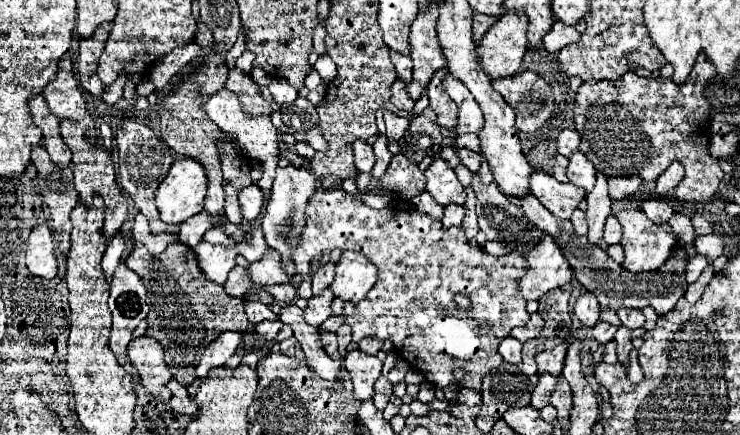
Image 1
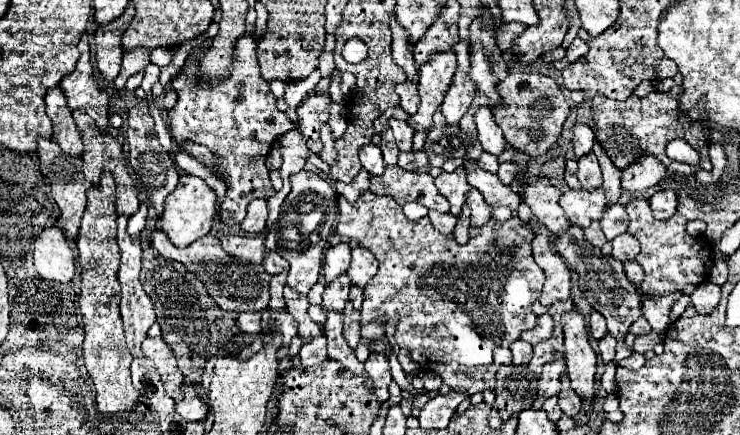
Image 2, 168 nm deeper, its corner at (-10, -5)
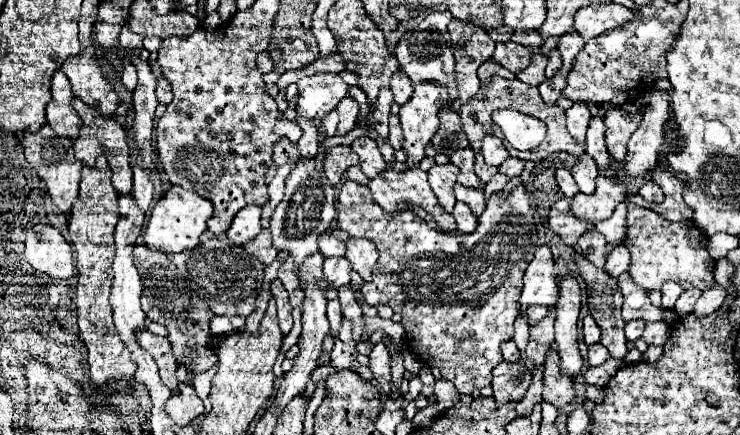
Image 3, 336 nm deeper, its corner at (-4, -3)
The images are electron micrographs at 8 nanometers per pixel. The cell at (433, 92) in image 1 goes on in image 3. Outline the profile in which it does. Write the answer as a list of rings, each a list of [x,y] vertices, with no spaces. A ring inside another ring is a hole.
[[[452,19],[448,25],[452,53],[456,59],[456,83],[458,83],[458,99],[450,103],[452,111],[460,111],[464,103],[468,103],[480,89],[480,81],[476,77],[478,67],[492,57],[494,41],[488,31],[472,21]]]

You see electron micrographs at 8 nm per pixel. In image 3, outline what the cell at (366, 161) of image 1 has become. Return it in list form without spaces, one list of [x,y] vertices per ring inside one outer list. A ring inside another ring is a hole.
[[[368,135],[358,137],[358,139],[352,143],[352,151],[358,155],[360,167],[362,167],[362,171],[364,171],[366,177],[374,177],[376,173],[384,171],[386,161],[382,159],[382,155],[380,155],[380,151],[378,151],[376,141],[370,139]]]

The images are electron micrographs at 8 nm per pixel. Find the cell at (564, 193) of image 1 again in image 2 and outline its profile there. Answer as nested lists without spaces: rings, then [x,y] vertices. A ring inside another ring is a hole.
[[[578,189],[578,191],[566,191],[560,197],[560,207],[566,211],[568,219],[578,227],[588,227],[592,221],[600,221],[608,201],[604,195],[604,189]]]

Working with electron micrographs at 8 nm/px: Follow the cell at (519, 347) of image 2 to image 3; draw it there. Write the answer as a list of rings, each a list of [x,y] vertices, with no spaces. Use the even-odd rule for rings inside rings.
[[[514,341],[502,343],[502,357],[504,357],[504,361],[520,361],[520,349],[516,347]]]

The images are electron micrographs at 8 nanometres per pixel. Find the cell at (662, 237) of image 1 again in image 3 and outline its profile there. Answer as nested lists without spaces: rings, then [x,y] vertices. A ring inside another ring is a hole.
[[[630,201],[626,205],[628,205],[628,225],[624,245],[632,253],[628,273],[632,275],[636,285],[640,285],[646,291],[660,289],[664,281],[674,281],[682,289],[696,287],[700,291],[714,285],[714,261],[710,265],[710,255],[706,251],[708,237],[692,221],[674,223],[664,219],[652,209],[638,207]]]

